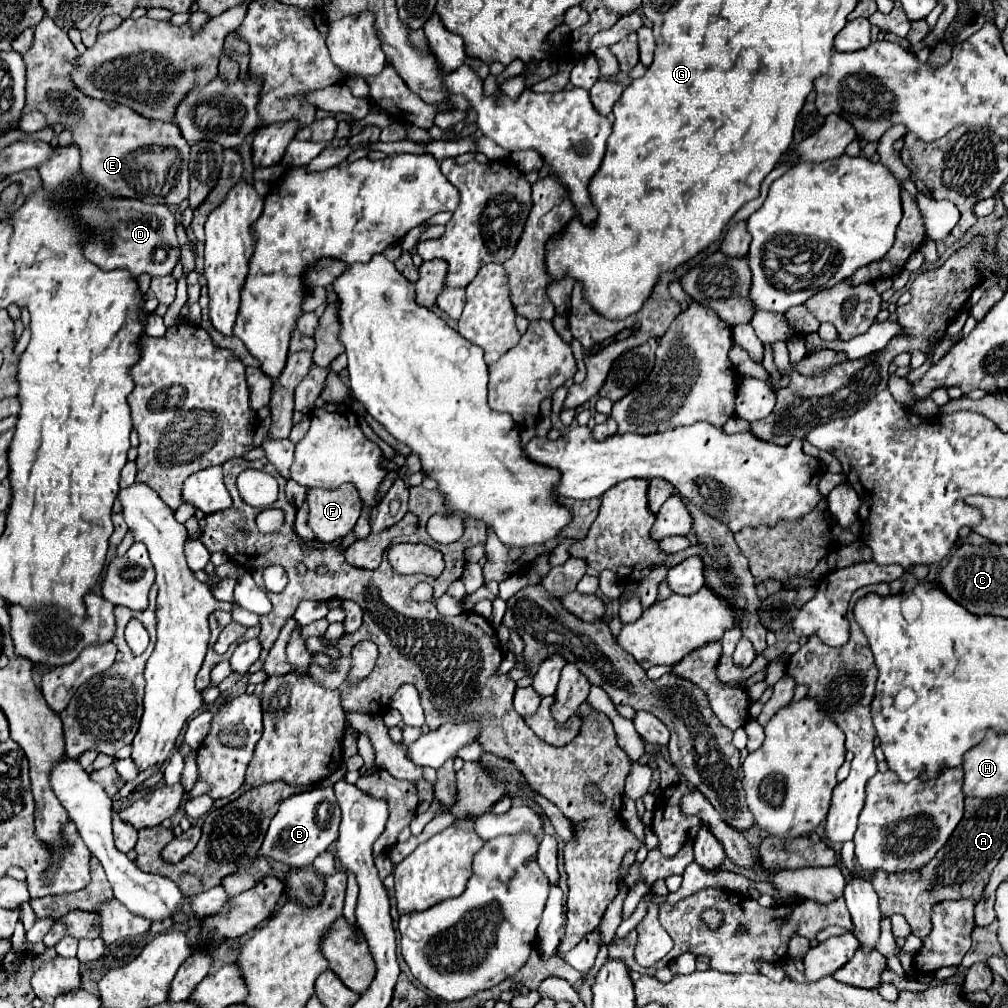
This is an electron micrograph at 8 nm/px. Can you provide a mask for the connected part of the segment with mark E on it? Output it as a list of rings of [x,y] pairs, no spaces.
[[[43,16],[43,20],[35,26],[35,40],[33,46],[23,54],[23,60],[27,64],[27,104],[25,114],[31,114],[33,110],[41,112],[47,118],[49,126],[61,124],[63,128],[71,130],[73,142],[77,144],[81,152],[81,172],[87,180],[93,184],[103,186],[107,192],[127,198],[137,198],[147,204],[179,204],[189,194],[189,176],[187,176],[187,152],[189,144],[181,138],[181,132],[177,126],[171,126],[167,122],[153,122],[137,112],[131,112],[131,108],[109,108],[105,100],[95,100],[91,96],[85,96],[83,90],[79,90],[71,78],[71,74],[77,70],[75,60],[79,58],[79,52],[75,44],[69,40],[67,32],[59,28],[49,16]]]

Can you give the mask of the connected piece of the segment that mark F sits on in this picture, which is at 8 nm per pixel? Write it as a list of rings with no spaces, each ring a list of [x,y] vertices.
[[[341,484],[337,488],[309,490],[309,526],[315,538],[331,542],[353,530],[361,514],[361,496],[355,484]]]

